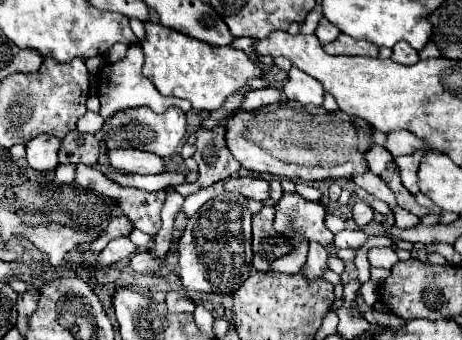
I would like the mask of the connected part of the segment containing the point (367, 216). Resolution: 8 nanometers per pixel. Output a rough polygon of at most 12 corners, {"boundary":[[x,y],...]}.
{"boundary":[[357,201],[353,205],[353,219],[365,227],[373,221],[373,207]]}

